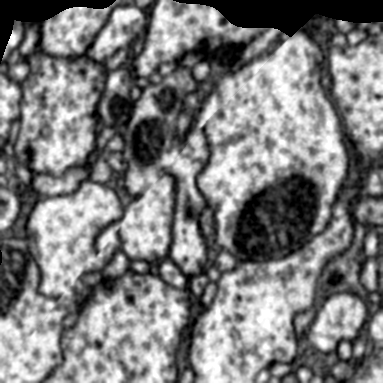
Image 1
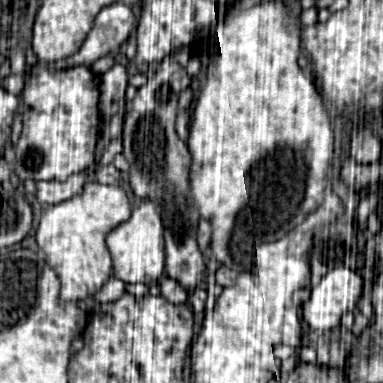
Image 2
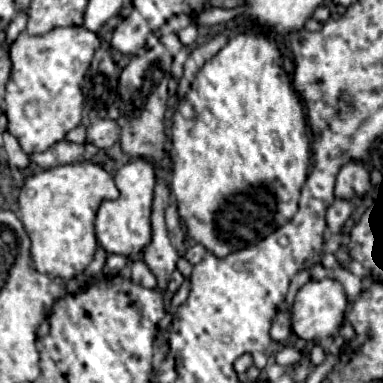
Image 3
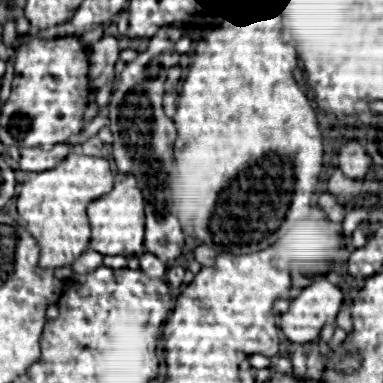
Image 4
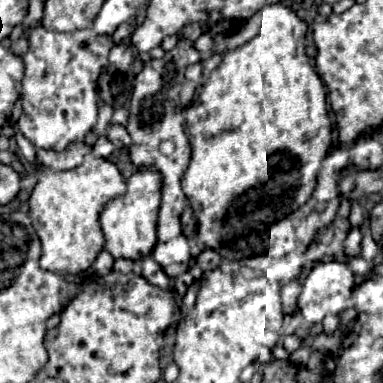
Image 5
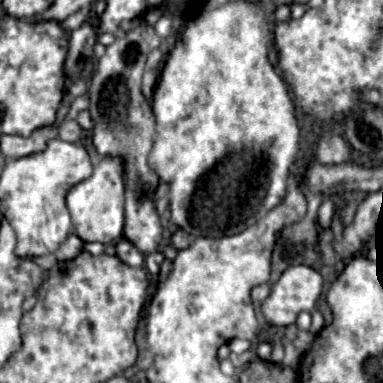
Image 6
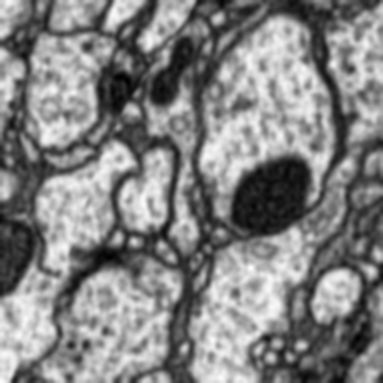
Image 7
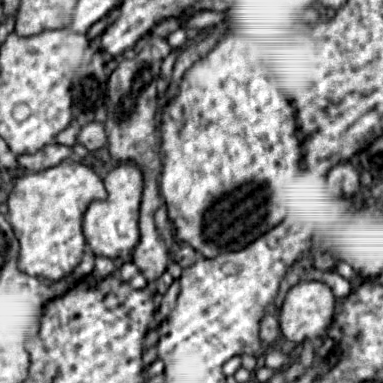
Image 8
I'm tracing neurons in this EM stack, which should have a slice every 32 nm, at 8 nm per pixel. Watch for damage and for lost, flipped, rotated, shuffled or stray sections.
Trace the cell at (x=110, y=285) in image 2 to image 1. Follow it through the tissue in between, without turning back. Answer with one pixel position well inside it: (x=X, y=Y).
(x=117, y=267)

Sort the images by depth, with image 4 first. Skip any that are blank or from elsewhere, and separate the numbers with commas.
4, 2, 6, 1, 5, 7, 8, 3

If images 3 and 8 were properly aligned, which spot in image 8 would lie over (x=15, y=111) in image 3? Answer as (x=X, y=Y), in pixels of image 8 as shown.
(x=4, y=113)

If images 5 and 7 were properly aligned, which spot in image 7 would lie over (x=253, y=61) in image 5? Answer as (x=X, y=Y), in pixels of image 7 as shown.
(x=267, y=38)

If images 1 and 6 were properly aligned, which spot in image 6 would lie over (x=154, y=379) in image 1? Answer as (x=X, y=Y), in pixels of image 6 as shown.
(x=114, y=360)

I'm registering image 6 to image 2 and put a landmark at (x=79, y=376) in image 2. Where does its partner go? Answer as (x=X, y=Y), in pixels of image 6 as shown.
(x=32, y=331)

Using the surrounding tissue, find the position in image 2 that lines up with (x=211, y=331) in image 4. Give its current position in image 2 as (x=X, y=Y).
(x=237, y=352)

